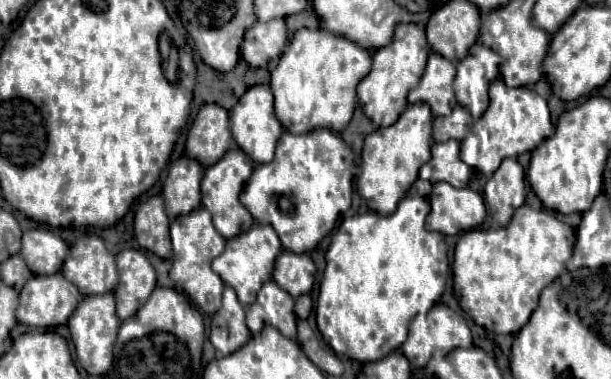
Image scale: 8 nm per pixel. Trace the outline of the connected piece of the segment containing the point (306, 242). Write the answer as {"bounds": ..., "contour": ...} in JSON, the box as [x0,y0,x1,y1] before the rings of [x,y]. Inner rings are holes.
{"bounds":[240,128,354,254],"contour":[[[316,128],[308,134],[284,132],[276,144],[274,160],[268,164],[258,164],[254,168],[252,178],[246,182],[244,192],[240,194],[240,202],[244,202],[257,223],[270,224],[276,230],[286,250],[292,250],[296,254],[310,252],[326,234],[334,230],[338,218],[351,206],[353,165],[354,152],[337,133],[326,128]]]}

